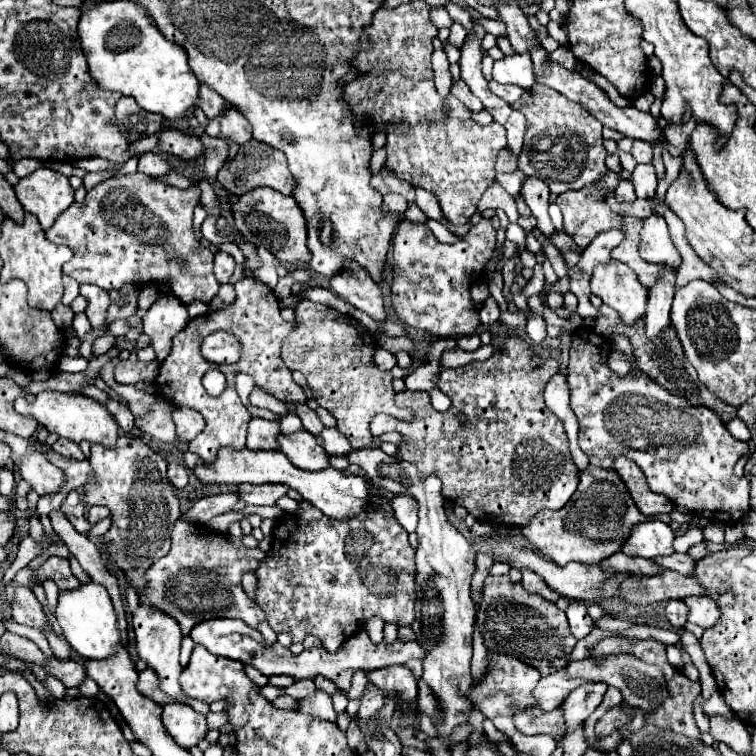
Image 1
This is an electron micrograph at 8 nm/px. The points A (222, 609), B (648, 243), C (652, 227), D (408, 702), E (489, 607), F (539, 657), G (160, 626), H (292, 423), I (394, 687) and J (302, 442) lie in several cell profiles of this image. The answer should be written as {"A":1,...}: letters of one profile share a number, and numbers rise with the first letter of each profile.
{"A":1,"B":2,"C":2,"D":3,"E":4,"F":4,"G":5,"H":6,"I":3,"J":7}

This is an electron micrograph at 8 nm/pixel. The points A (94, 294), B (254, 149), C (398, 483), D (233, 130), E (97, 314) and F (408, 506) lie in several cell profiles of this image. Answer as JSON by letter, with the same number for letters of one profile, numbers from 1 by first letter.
{"A":1,"B":2,"C":3,"D":4,"E":1,"F":5}

